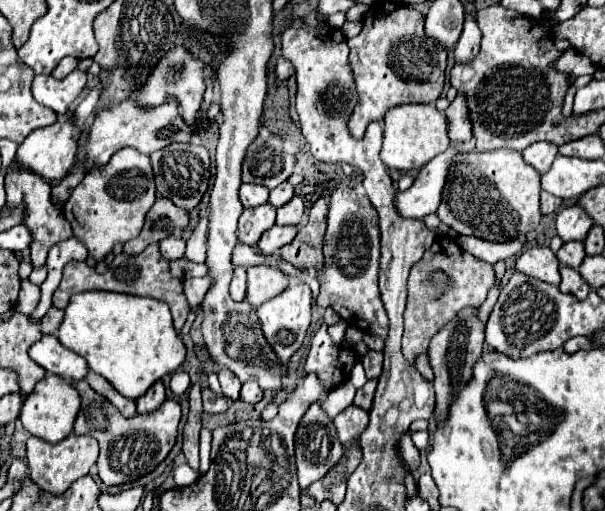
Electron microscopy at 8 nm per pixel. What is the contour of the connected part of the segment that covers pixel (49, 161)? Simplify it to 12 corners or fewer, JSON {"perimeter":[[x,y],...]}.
{"perimeter":[[72,113],[40,127],[18,147],[16,163],[58,181],[76,161]]}

